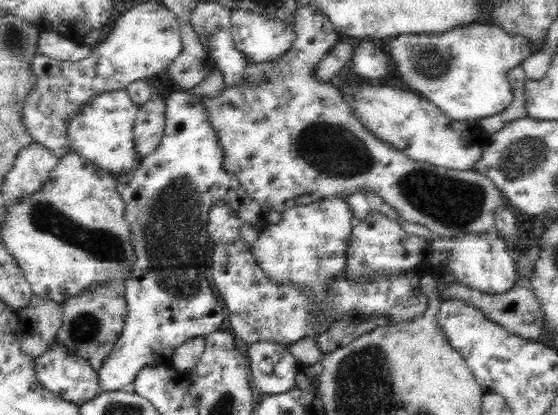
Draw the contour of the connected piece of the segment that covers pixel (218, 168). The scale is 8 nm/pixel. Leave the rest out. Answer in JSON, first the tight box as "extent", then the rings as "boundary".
{"extent":[97,90,267,393],"boundary":[[[188,90],[174,91],[166,99],[166,128],[164,137],[160,145],[151,153],[142,159],[140,166],[134,171],[133,174],[128,176],[121,176],[115,174],[114,178],[118,192],[121,194],[126,208],[126,220],[128,221],[131,233],[132,244],[136,250],[137,259],[135,260],[133,271],[129,281],[125,281],[125,299],[126,299],[126,320],[124,321],[124,328],[122,329],[119,339],[115,342],[113,349],[107,353],[107,357],[102,361],[101,367],[97,369],[97,380],[99,380],[99,393],[101,392],[133,392],[133,379],[137,375],[137,371],[144,365],[165,365],[171,366],[171,358],[176,347],[183,345],[187,340],[193,338],[202,338],[207,333],[213,333],[215,329],[226,326],[228,314],[225,306],[219,297],[211,290],[211,285],[207,278],[207,269],[210,265],[210,254],[212,251],[212,244],[208,235],[208,213],[212,205],[216,203],[229,204],[233,211],[237,212],[237,216],[242,224],[257,226],[263,230],[267,225],[265,223],[265,213],[262,211],[260,203],[255,201],[246,189],[240,185],[238,178],[224,168],[223,159],[225,151],[221,150],[221,142],[219,142],[219,135],[216,129],[210,124],[206,107],[204,107],[204,98],[199,95],[191,94]]]}

